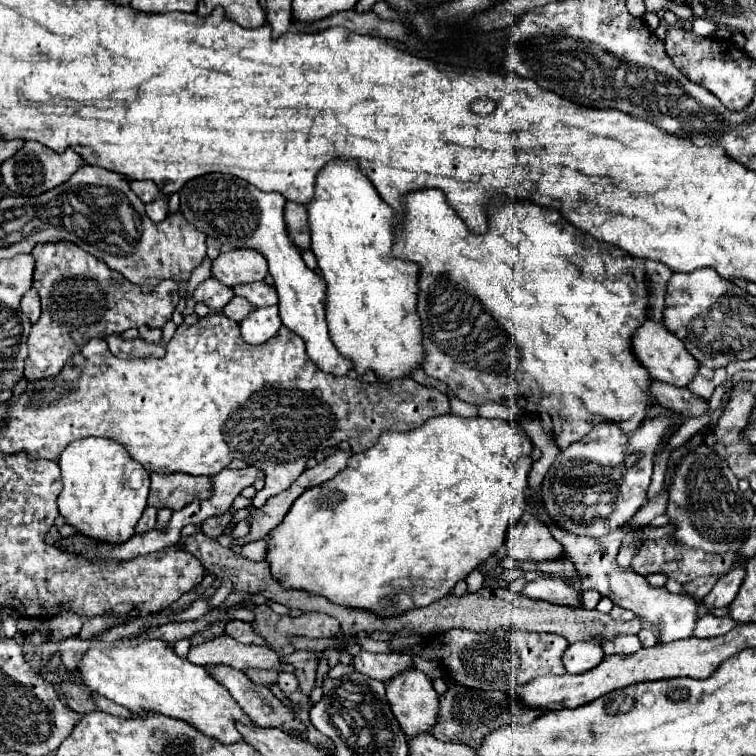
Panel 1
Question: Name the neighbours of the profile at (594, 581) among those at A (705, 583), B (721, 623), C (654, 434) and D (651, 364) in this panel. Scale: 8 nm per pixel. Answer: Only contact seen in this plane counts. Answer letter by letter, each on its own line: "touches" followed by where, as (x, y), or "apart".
A: touches (694, 598)
B: touches (695, 626)
C: touches (569, 530)
D: apart

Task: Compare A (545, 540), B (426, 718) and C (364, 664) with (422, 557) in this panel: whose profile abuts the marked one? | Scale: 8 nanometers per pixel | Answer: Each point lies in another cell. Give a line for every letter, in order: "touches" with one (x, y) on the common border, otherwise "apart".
A: touches (512, 524)
B: apart
C: apart

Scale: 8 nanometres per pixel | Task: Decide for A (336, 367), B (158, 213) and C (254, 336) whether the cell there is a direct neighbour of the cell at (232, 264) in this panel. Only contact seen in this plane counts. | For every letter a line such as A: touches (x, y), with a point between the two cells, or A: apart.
A: touches (262, 256)
B: apart
C: apart

